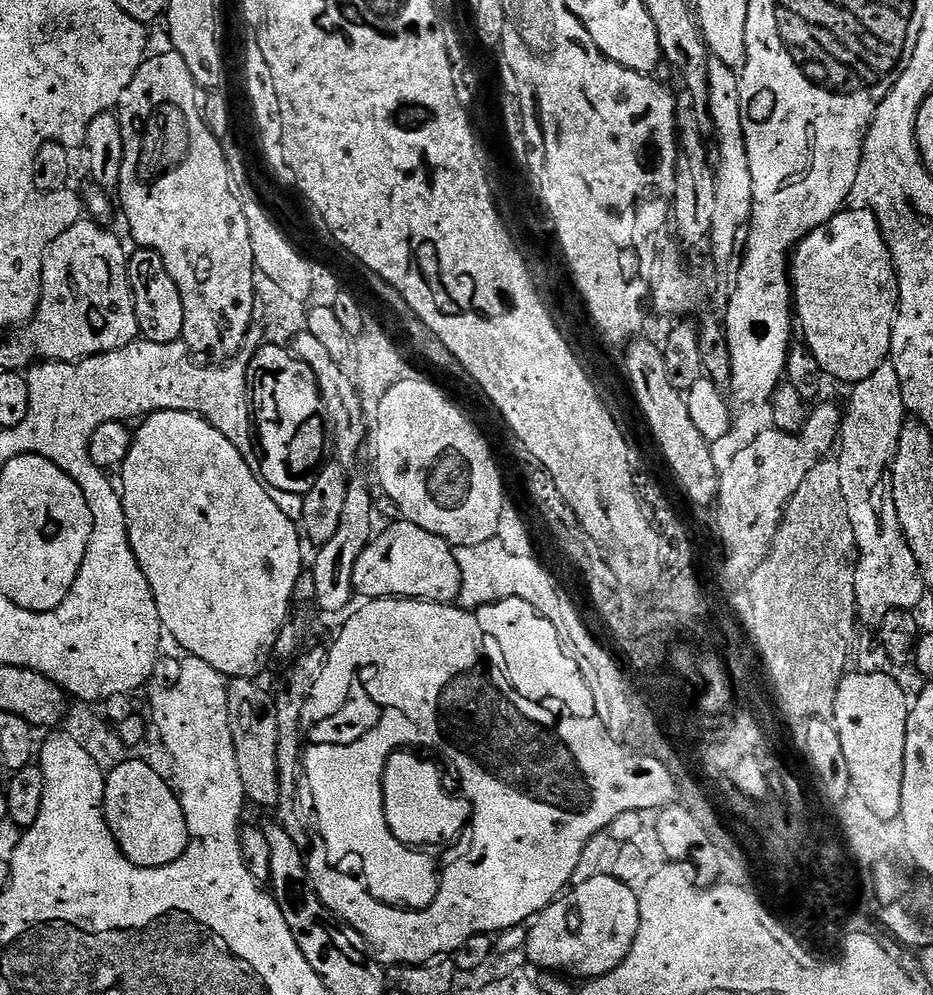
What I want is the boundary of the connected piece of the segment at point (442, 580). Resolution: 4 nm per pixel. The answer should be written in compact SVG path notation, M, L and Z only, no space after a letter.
M399 522L392 524L384 533L373 535L371 542L362 550L354 572L354 586L364 598L419 598L437 602L452 602L460 594L460 567L455 560L453 545L440 536L422 530L417 524Z

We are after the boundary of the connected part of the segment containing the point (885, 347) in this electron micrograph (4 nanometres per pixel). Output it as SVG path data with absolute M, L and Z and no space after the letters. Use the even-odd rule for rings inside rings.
M864 206L859 207L841 210L837 216L830 218L825 224L815 228L813 232L809 232L808 236L796 245L790 256L790 279L794 287L794 316L798 321L799 331L800 328L804 331L803 343L818 360L824 374L829 377L832 375L836 380L845 380L848 386L858 385L866 378L870 378L870 374L874 374L874 370L878 370L878 366L882 366L889 359L892 351L892 331L900 306L900 283L896 277L896 266L892 261L888 243L884 241L884 231L880 229L880 222L871 210Z

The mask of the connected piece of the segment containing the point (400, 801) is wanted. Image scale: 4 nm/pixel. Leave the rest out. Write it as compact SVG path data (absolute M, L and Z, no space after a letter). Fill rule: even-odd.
M397 750L389 756L385 792L388 816L398 836L412 842L434 842L434 846L442 846L464 831L469 820L469 804L461 796L448 794L444 784L438 766L426 764L424 754Z

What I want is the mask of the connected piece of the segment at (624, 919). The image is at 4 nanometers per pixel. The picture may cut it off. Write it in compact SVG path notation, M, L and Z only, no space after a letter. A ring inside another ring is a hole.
M611 874L595 876L590 882L569 887L531 921L526 953L530 963L552 974L605 976L630 954L639 925L640 898L633 885L623 884Z

